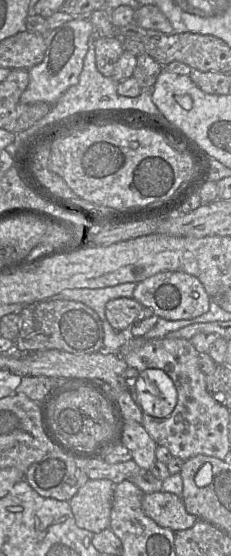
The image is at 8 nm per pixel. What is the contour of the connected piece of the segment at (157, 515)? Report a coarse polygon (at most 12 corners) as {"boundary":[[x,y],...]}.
{"boundary":[[162,490],[144,494],[143,512],[173,532],[198,520],[179,496]]}

